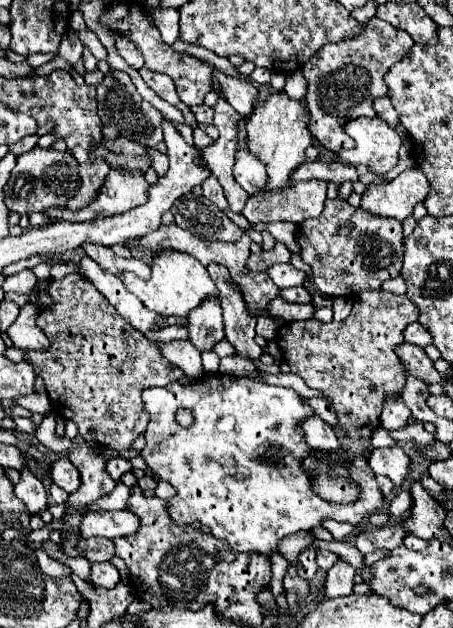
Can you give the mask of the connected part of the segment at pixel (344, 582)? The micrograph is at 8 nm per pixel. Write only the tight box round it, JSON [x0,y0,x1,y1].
[325,560,355,598]

